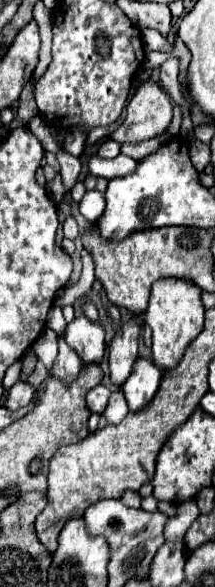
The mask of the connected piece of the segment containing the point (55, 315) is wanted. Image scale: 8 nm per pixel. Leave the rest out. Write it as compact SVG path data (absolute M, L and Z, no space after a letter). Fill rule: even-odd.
M51 307L49 311L49 319L47 319L47 327L51 327L55 333L61 333L65 329L67 321L63 319L63 313L61 313L61 307Z

